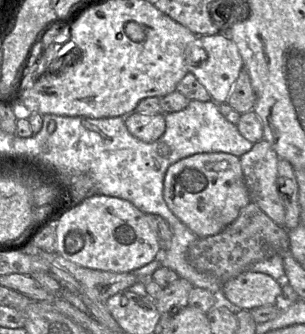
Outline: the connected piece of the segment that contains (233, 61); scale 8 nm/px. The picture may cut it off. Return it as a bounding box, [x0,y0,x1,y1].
[184,34,244,103]

